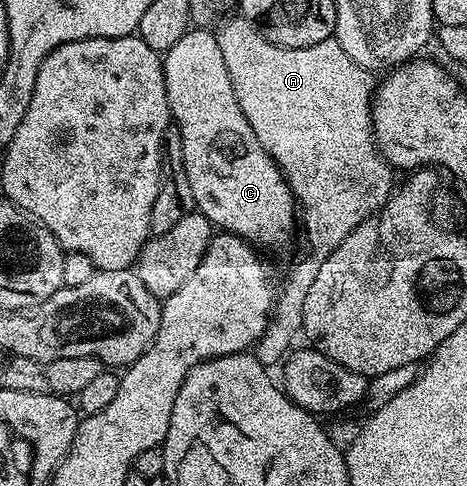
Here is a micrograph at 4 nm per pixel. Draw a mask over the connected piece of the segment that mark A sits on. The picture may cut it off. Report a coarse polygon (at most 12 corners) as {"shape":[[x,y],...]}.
{"shape":[[216,27],[238,107],[300,208],[310,259],[252,354],[303,334],[322,262],[382,210],[376,79],[331,37]]}

